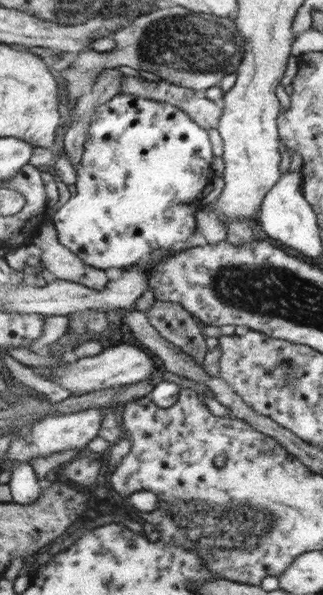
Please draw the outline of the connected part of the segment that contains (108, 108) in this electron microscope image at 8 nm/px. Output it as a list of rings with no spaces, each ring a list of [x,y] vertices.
[[[121,92],[116,95],[109,103],[101,104],[97,107],[98,114],[90,125],[88,140],[83,161],[78,167],[78,183],[76,189],[78,194],[71,199],[55,214],[54,224],[58,227],[60,240],[71,251],[74,251],[79,258],[90,266],[99,269],[126,269],[139,264],[143,259],[147,259],[156,251],[157,248],[173,248],[175,244],[183,244],[191,241],[193,237],[199,235],[200,227],[197,227],[197,207],[201,209],[201,199],[203,191],[215,181],[215,151],[213,151],[213,141],[209,130],[199,125],[184,109],[180,106],[163,101],[155,101],[149,98],[143,98],[137,94],[128,94]]]

